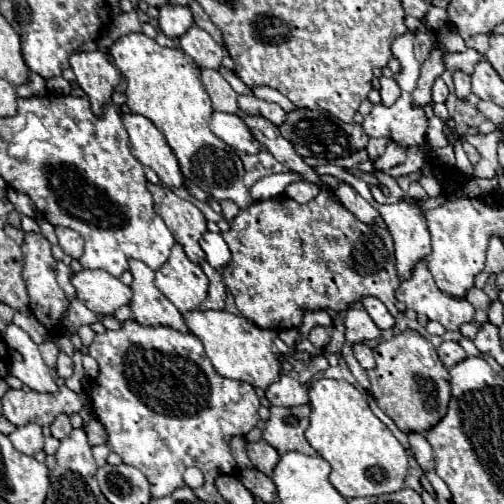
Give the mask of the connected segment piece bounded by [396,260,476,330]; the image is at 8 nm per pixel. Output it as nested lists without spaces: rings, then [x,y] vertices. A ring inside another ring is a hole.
[[[424,260],[416,262],[410,278],[400,282],[400,286],[396,290],[396,298],[400,302],[404,302],[406,308],[412,308],[416,314],[424,314],[428,320],[440,322],[446,330],[458,330],[464,322],[474,322],[474,316],[476,316],[476,308],[466,298],[452,298],[438,290],[438,286],[434,284],[434,278],[428,270],[428,264]]]

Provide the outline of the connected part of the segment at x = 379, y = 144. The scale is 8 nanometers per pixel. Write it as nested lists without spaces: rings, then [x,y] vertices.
[[[376,138],[376,140],[370,140],[370,142],[368,142],[368,146],[366,146],[366,150],[368,150],[368,158],[370,158],[370,160],[374,160],[376,156],[384,154],[384,148],[386,148],[386,144],[388,144],[388,142],[390,142],[388,138]]]

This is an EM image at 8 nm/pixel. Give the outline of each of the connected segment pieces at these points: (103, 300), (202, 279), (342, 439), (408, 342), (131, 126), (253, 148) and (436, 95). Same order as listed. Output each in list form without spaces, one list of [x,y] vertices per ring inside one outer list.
[[[82,270],[72,274],[72,286],[76,288],[76,298],[98,314],[114,314],[132,298],[130,286],[124,286],[104,270]]]
[[[180,244],[172,246],[170,258],[156,270],[156,288],[180,310],[196,310],[206,298],[208,278],[202,268],[188,260]]]
[[[320,378],[310,384],[310,426],[306,440],[332,466],[330,484],[344,498],[380,496],[404,488],[408,458],[404,446],[370,410],[364,394],[344,380]]]
[[[404,330],[390,340],[382,340],[374,348],[374,356],[376,368],[368,370],[368,378],[372,382],[372,396],[380,410],[384,410],[402,432],[424,432],[432,428],[432,424],[444,416],[450,400],[450,376],[444,364],[440,364],[432,342],[416,330]]]
[[[134,112],[124,114],[122,124],[130,136],[132,156],[144,166],[152,168],[168,188],[184,188],[186,178],[164,134],[146,116]]]
[[[214,112],[210,118],[210,130],[238,152],[256,154],[262,148],[260,142],[248,132],[246,124],[242,122],[242,118],[238,114]]]
[[[438,78],[438,80],[434,82],[434,86],[432,86],[432,100],[434,100],[434,102],[446,102],[446,96],[448,96],[448,88],[446,88],[444,80]]]

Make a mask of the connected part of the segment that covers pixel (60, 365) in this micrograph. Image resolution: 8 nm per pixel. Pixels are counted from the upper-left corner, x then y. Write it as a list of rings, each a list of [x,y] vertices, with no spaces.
[[[60,352],[60,354],[58,354],[58,362],[56,362],[56,372],[58,372],[58,376],[60,376],[60,378],[70,378],[70,376],[72,376],[72,368],[74,368],[72,358],[70,358],[68,354]]]

